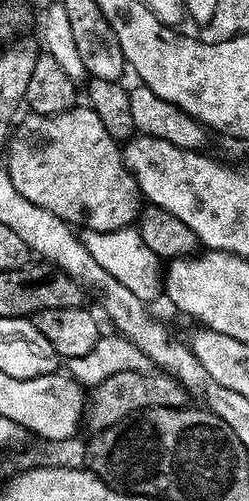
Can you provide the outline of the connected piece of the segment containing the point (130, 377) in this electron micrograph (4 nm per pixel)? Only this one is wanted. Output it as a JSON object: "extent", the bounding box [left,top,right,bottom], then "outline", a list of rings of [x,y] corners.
{"extent":[84,370,191,433],"outline":[[[123,370],[119,374],[111,374],[103,382],[99,382],[88,393],[85,405],[84,427],[90,428],[90,433],[102,432],[105,428],[115,426],[120,420],[126,420],[134,412],[142,412],[148,408],[183,408],[190,403],[191,396],[184,385],[167,372],[150,370],[136,372]]]}

